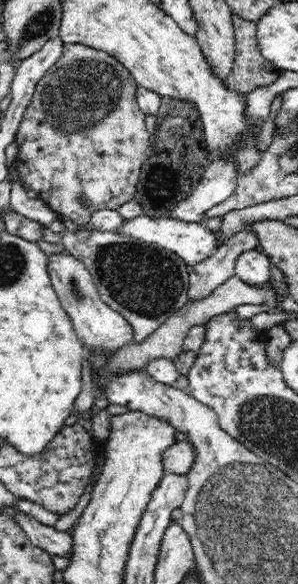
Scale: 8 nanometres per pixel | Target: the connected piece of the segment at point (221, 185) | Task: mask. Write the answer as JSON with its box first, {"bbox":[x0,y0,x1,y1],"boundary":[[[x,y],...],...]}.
{"bbox":[172,159,236,226],"boundary":[[[212,159],[203,171],[200,183],[192,194],[172,210],[172,218],[205,226],[208,218],[206,213],[215,205],[226,201],[236,189],[236,164]]]}

